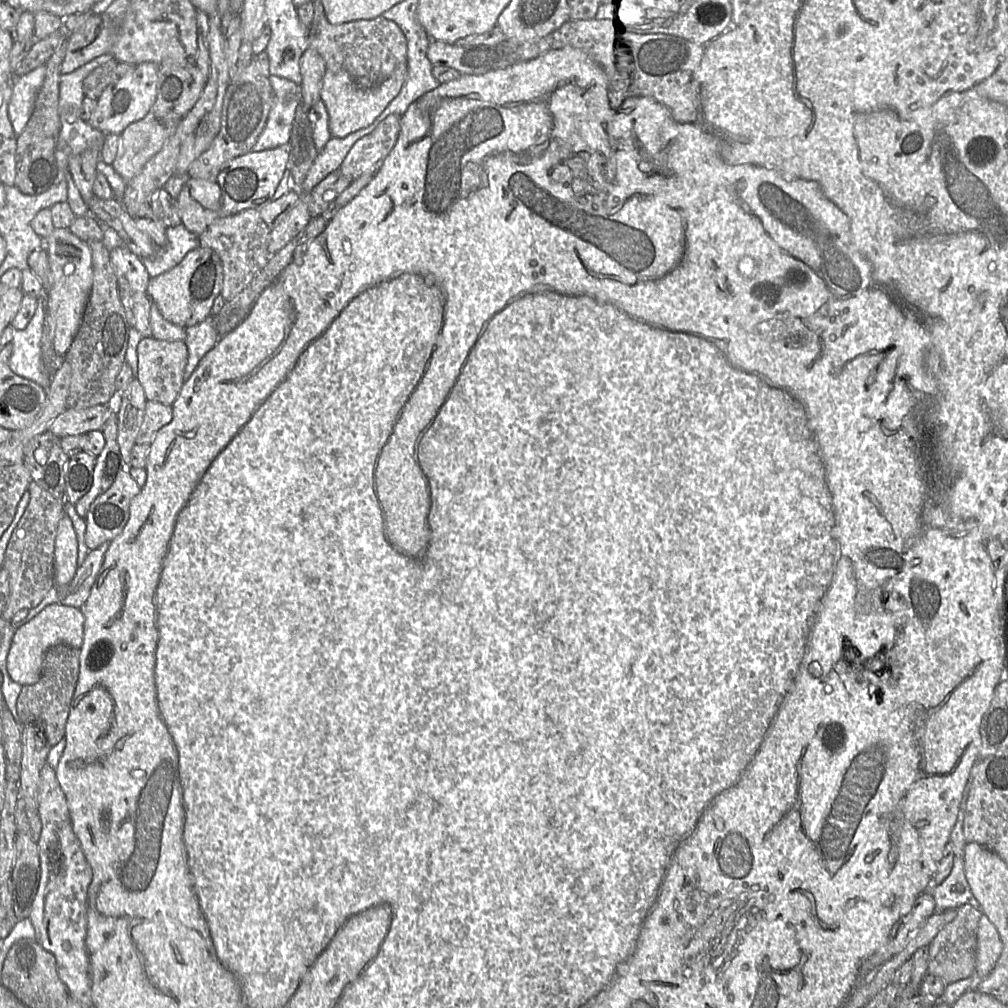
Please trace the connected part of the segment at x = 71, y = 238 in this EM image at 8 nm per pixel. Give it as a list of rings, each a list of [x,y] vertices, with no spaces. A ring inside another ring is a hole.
[[[54,228],[44,239],[48,253],[51,286],[46,291],[47,324],[53,330],[56,353],[63,356],[70,348],[83,320],[93,283],[91,250],[86,241],[74,235],[69,228]]]

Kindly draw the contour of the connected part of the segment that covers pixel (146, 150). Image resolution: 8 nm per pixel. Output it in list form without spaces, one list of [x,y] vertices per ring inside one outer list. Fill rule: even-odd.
[[[150,110],[143,119],[131,123],[120,134],[113,168],[128,182],[161,150],[167,137],[167,129]]]

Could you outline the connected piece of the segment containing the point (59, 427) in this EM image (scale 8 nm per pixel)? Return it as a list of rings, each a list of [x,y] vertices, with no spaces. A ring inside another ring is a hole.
[[[96,405],[84,409],[65,409],[48,427],[48,431],[62,438],[69,435],[87,434],[102,429],[113,413],[111,405]]]

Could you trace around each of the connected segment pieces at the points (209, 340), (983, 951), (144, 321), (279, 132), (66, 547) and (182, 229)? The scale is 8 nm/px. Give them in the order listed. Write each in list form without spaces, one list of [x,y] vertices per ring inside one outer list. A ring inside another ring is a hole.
[[[210,315],[207,319],[194,326],[186,328],[184,340],[188,349],[188,361],[184,371],[184,380],[188,380],[202,358],[214,348],[219,341],[219,335]]]
[[[985,914],[979,918],[977,928],[976,964],[974,975],[986,978],[995,968],[1002,951],[1002,942],[996,927]]]
[[[121,290],[120,297],[129,324],[136,328],[144,337],[152,337],[150,310],[152,301],[144,292]]]
[[[270,75],[268,78],[275,99],[265,128],[252,147],[253,152],[273,149],[289,143],[296,108],[302,102],[301,86],[277,76]]]
[[[64,512],[58,524],[54,547],[54,584],[62,595],[68,593],[77,569],[77,535],[71,519]]]
[[[184,225],[166,228],[166,244],[154,257],[141,258],[151,278],[172,269],[192,250],[199,247],[198,236]]]

